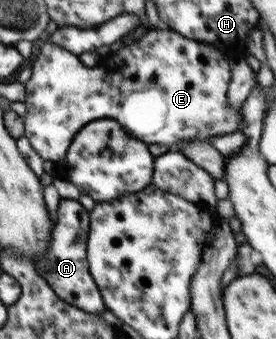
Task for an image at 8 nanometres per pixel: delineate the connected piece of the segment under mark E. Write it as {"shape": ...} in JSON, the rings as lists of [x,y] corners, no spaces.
{"shape":[[[161,26],[148,29],[138,42],[122,47],[115,57],[115,69],[106,65],[86,67],[79,56],[47,41],[28,63],[31,75],[24,83],[27,111],[23,117],[24,136],[43,160],[61,166],[75,134],[96,119],[115,119],[132,137],[146,144],[161,143],[172,152],[180,152],[189,141],[209,143],[213,135],[239,130],[241,108],[232,107],[227,98],[231,78],[229,59],[214,46],[186,39],[182,34]]]}

